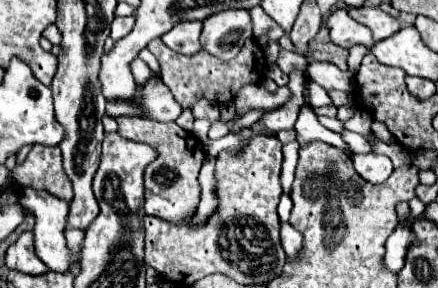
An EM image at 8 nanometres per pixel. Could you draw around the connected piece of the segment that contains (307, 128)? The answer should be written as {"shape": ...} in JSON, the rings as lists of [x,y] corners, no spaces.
{"shape":[[[308,104],[300,110],[300,116],[298,116],[294,128],[296,128],[296,132],[298,132],[298,144],[300,144],[300,146],[306,144],[306,142],[310,142],[310,140],[322,140],[322,142],[328,142],[328,144],[332,144],[332,146],[344,148],[344,152],[350,154],[350,150],[348,150],[348,146],[342,142],[342,138],[340,138],[336,132],[324,128],[324,126],[318,122],[316,114],[308,108]]]}

